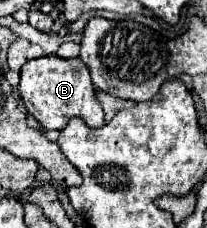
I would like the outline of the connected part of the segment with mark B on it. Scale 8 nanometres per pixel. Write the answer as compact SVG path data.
M46 55L38 59L30 59L20 69L20 97L28 109L28 113L44 127L44 129L64 129L66 121L72 117L84 119L90 127L104 125L104 113L100 103L96 101L94 85L90 81L88 67L76 59L62 59L56 55Z

